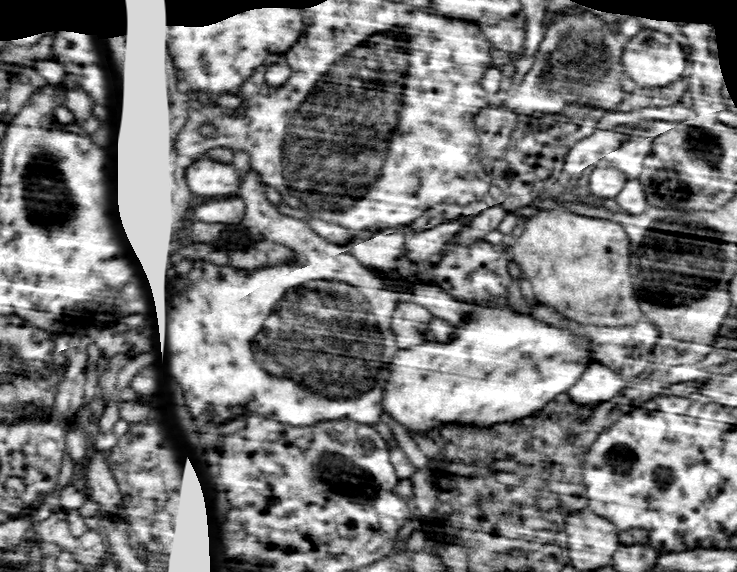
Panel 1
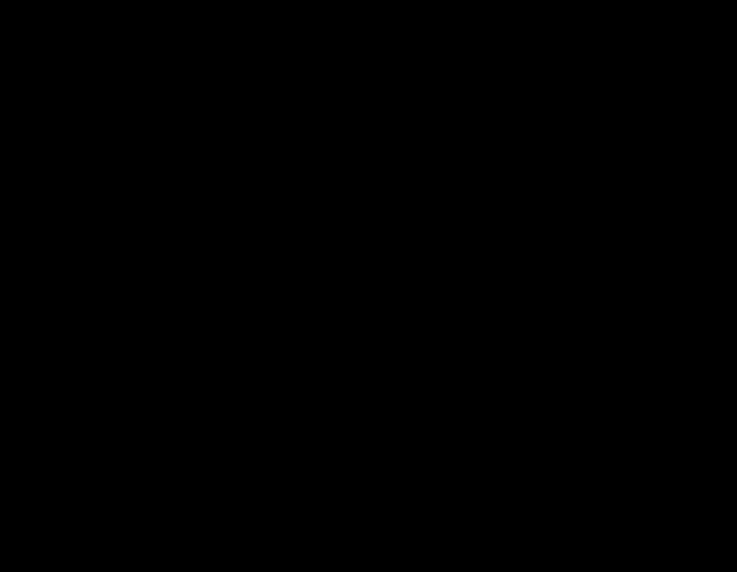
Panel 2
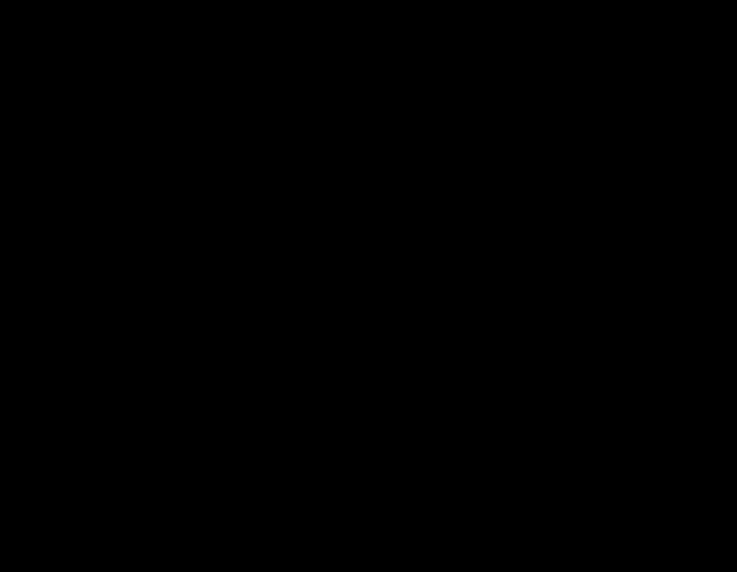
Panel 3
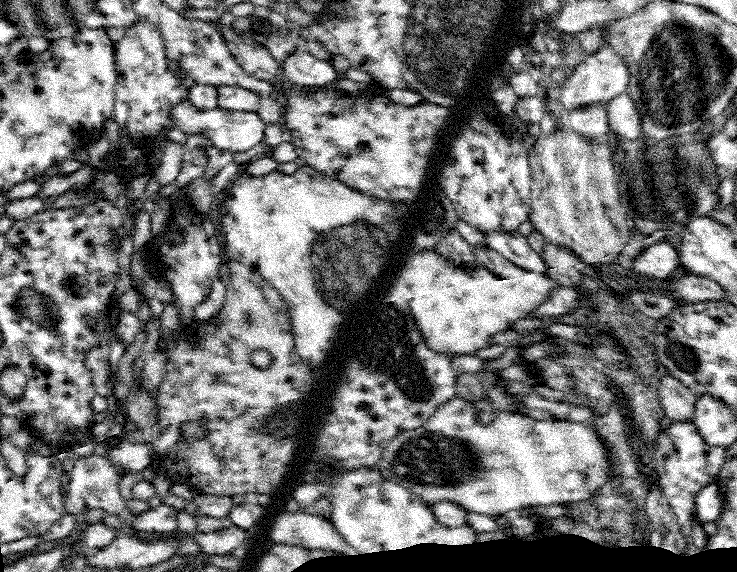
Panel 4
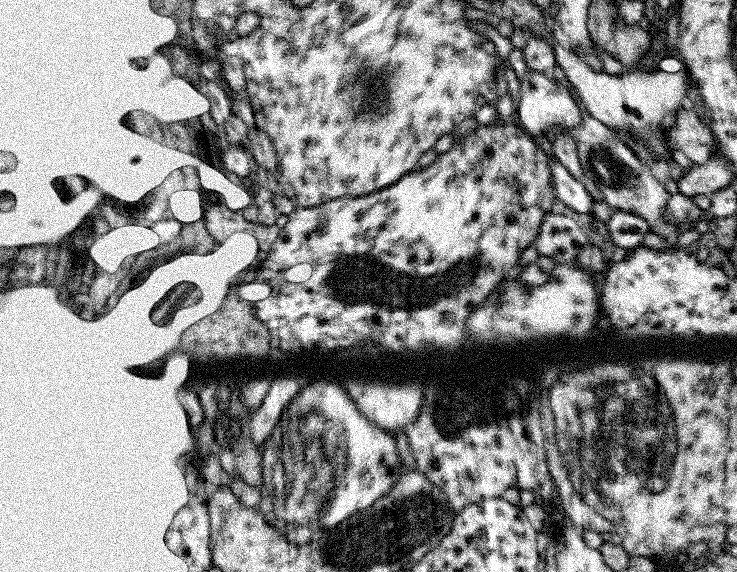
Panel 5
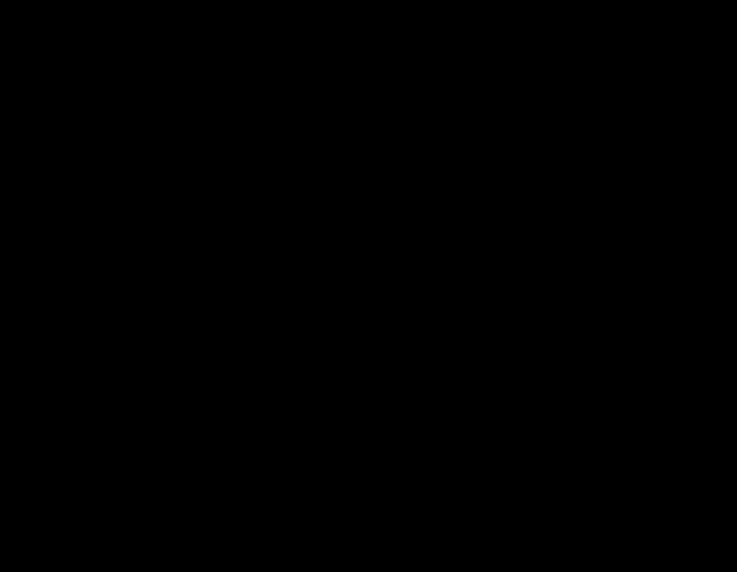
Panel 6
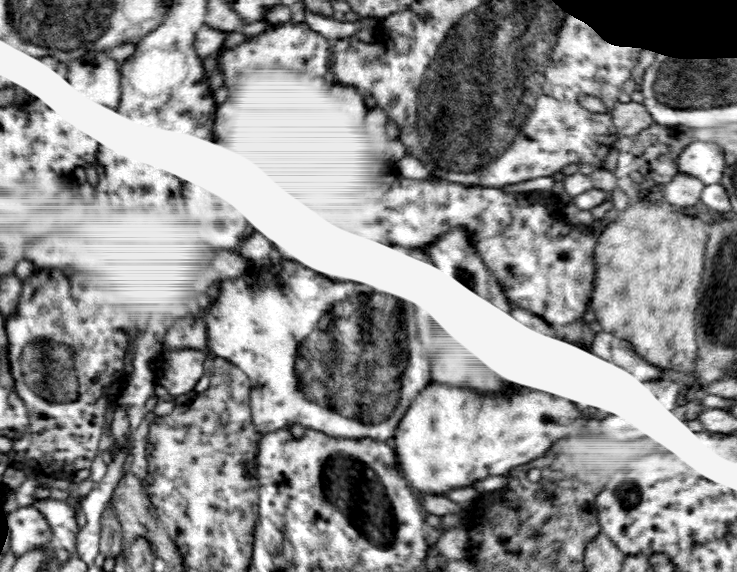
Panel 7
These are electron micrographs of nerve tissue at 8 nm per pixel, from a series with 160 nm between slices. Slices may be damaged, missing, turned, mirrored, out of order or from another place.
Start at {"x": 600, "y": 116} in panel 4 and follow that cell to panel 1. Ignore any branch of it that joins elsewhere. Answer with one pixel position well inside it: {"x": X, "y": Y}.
{"x": 608, "y": 182}

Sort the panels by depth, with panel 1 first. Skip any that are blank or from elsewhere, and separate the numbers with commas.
1, 7, 4, 5

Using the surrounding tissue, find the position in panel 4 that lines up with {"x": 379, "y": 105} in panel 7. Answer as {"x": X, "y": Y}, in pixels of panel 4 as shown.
{"x": 360, "y": 67}

